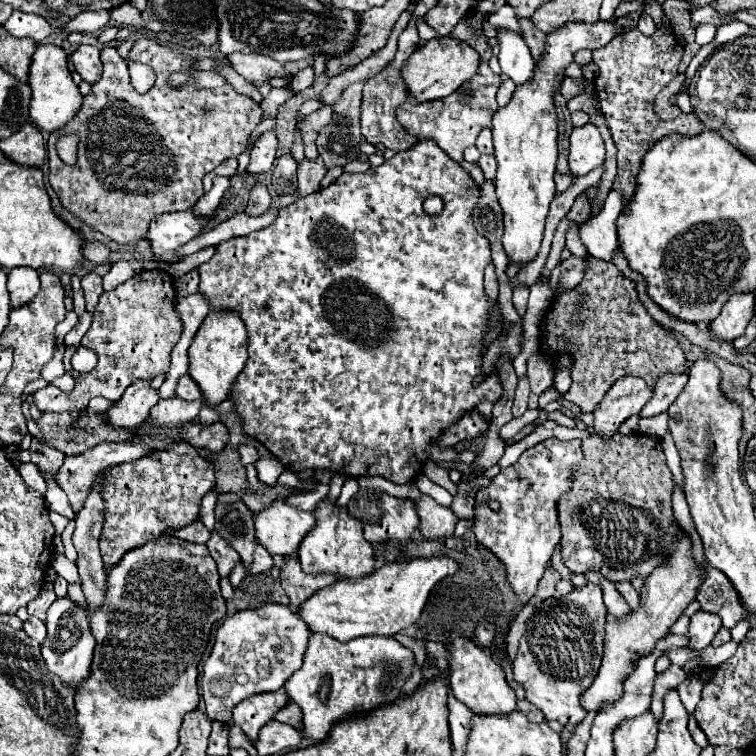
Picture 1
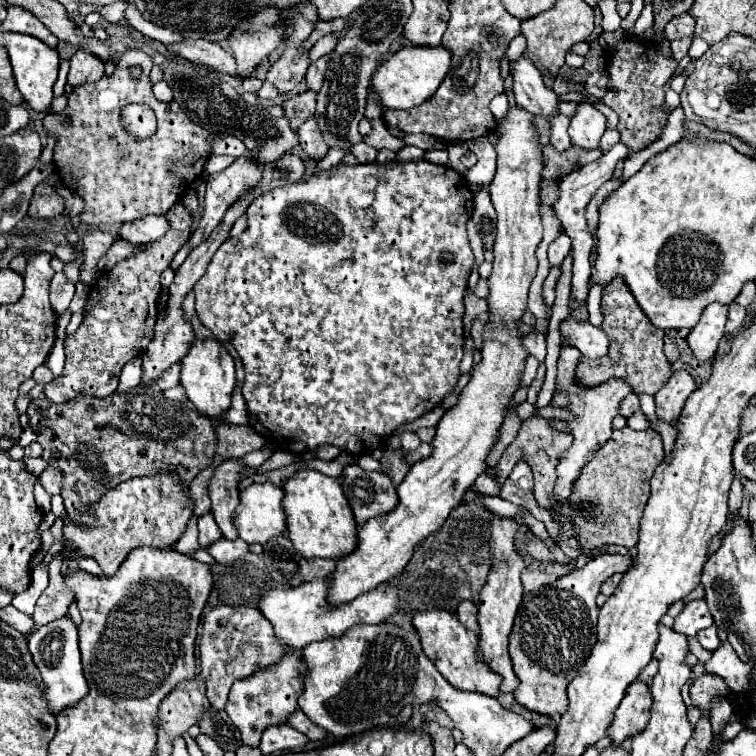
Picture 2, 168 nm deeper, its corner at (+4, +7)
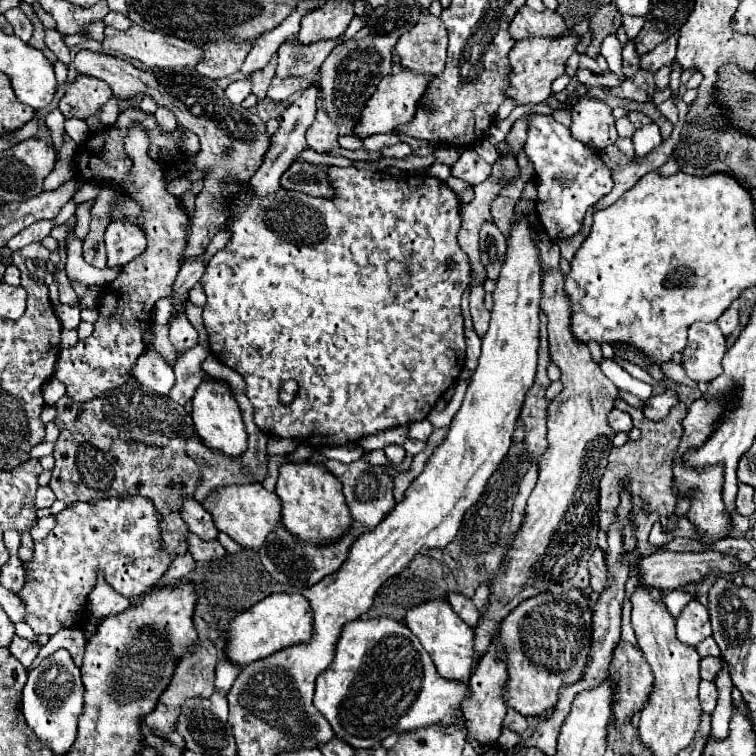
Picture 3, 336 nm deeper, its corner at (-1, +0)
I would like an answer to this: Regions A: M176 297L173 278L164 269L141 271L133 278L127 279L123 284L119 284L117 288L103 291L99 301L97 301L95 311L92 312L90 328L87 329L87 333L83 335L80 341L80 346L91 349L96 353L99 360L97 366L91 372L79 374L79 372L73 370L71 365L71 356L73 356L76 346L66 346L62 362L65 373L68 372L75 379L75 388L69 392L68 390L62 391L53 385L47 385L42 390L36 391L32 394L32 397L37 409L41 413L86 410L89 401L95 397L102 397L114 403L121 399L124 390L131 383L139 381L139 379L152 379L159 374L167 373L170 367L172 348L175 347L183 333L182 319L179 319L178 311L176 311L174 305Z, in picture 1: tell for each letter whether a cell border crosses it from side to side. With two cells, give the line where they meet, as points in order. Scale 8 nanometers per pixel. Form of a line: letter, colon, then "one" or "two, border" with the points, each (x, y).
A: one

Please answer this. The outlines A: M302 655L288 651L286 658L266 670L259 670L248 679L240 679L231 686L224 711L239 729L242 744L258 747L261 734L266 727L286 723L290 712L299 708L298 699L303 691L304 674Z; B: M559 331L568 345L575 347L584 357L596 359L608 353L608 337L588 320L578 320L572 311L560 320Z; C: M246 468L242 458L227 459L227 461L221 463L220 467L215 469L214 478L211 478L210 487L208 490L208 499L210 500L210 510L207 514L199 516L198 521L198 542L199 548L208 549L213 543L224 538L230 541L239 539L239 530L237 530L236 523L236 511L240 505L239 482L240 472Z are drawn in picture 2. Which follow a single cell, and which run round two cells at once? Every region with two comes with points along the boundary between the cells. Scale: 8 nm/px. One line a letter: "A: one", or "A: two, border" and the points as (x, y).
A: one
B: one
C: two, border (208, 511), (211, 513), (223, 537)

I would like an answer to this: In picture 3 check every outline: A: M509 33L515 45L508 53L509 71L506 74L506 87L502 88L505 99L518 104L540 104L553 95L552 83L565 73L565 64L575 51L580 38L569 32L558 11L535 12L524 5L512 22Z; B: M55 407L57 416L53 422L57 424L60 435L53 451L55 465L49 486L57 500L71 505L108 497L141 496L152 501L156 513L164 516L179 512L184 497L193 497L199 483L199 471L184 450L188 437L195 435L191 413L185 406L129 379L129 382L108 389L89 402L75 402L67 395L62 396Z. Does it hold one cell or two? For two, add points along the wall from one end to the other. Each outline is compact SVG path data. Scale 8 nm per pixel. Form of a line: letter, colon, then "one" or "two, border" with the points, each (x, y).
A: two, border (568, 32), (556, 38), (537, 36), (515, 42)
B: one

